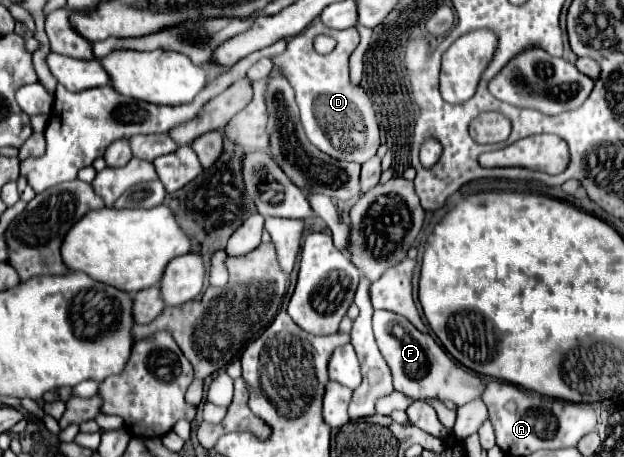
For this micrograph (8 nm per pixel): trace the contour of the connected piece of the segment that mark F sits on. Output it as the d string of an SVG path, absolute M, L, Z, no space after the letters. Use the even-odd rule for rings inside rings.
M375 311L373 331L375 331L379 351L391 369L393 385L407 399L417 401L417 399L429 397L429 389L439 389L439 397L443 401L449 399L457 405L465 405L481 397L485 381L479 375L473 375L469 369L457 365L455 359L449 353L445 353L443 347L435 341L435 337L423 335L421 331L417 331L403 315L397 315L391 311ZM397 325L399 325L399 335L393 333Z

